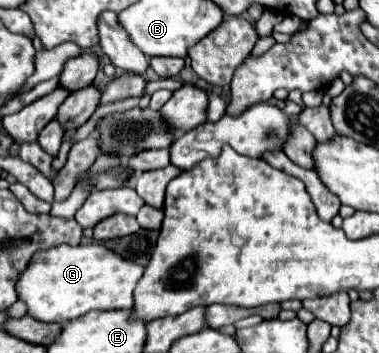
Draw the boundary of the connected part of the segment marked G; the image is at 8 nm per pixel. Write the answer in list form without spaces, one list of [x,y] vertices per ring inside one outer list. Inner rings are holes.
[[[79,244],[79,246],[53,246],[51,250],[37,252],[27,270],[21,274],[17,282],[17,294],[27,304],[29,314],[41,322],[69,322],[87,314],[89,310],[117,310],[117,308],[133,308],[133,288],[137,280],[143,276],[145,266],[137,262],[129,262],[121,258],[121,254],[105,248],[103,244]]]

